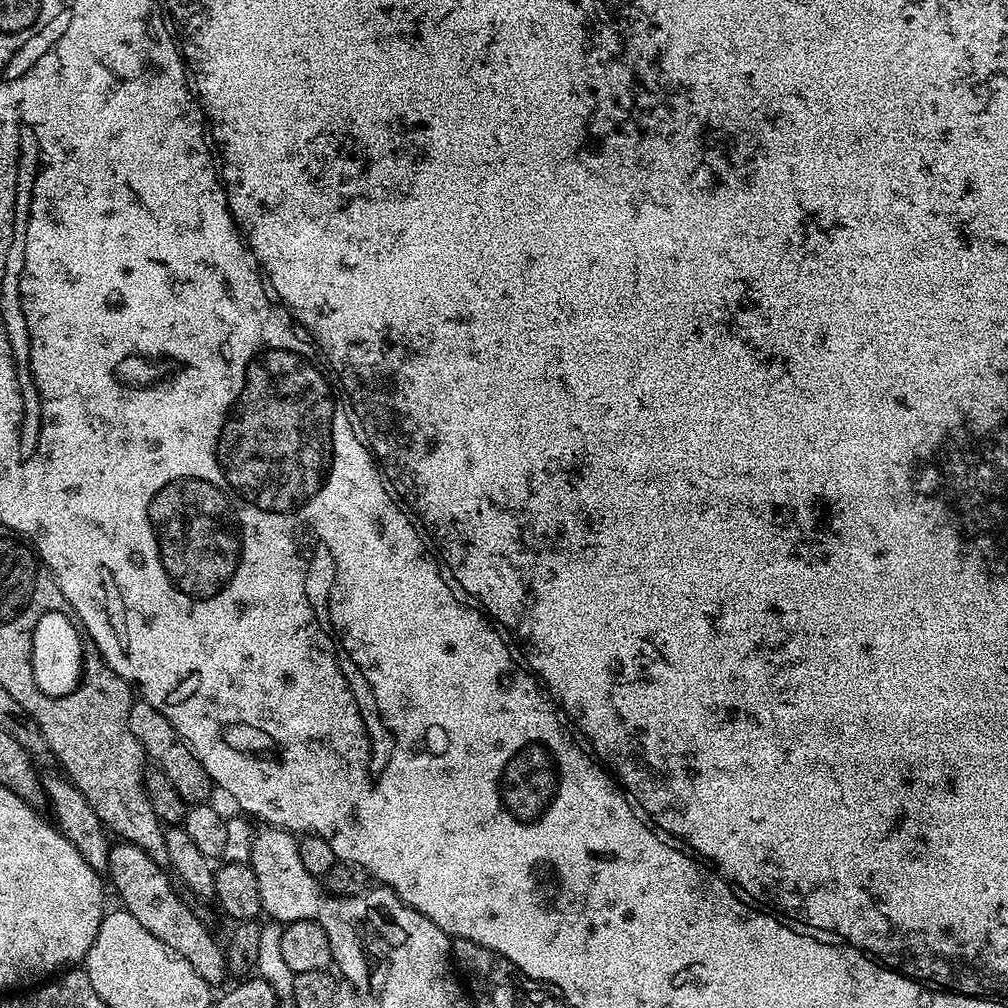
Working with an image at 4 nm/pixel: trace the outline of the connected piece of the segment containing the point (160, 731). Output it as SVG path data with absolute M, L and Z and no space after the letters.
M142 698L130 706L130 731L144 747L145 757L159 768L160 774L169 780L170 786L184 799L186 805L203 804L209 799L208 795L214 792L214 785L202 762L198 762L191 746L176 733L165 716Z

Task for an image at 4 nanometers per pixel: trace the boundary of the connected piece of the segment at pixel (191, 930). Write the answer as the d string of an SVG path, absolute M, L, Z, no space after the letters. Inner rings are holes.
M116 842L112 844L112 853L108 859L108 872L120 895L123 911L130 913L154 938L166 942L170 950L182 954L190 966L210 986L217 986L228 976L228 963L224 957L224 948L208 933L208 928L192 913L192 908L172 889L174 880L171 875L150 854L138 846Z

